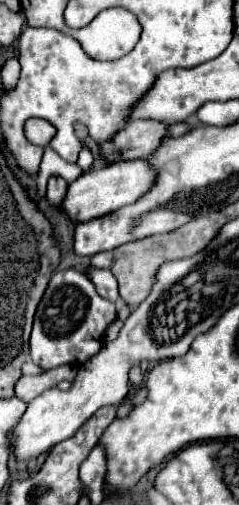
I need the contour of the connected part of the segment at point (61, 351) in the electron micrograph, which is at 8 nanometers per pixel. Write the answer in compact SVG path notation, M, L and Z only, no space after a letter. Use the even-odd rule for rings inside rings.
M75 268L59 270L51 276L43 300L37 306L31 332L31 360L45 370L63 364L83 364L101 350L101 336L115 318L115 304L99 296L83 272Z

